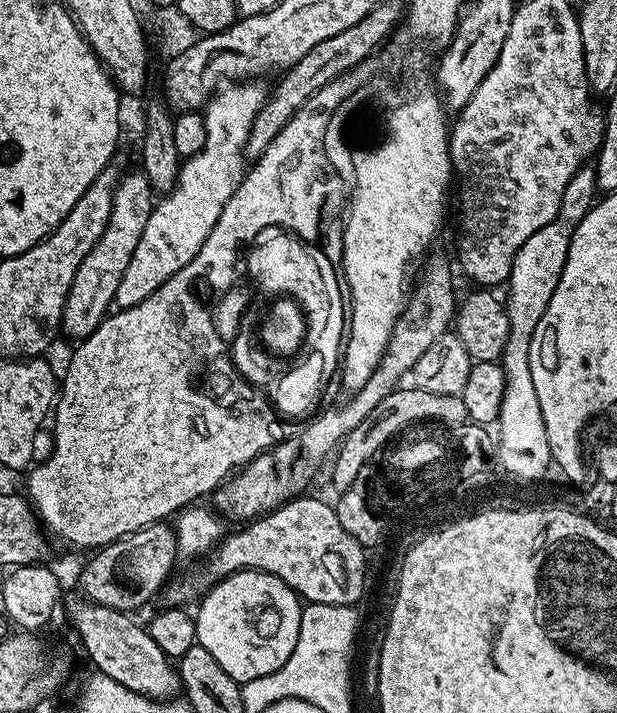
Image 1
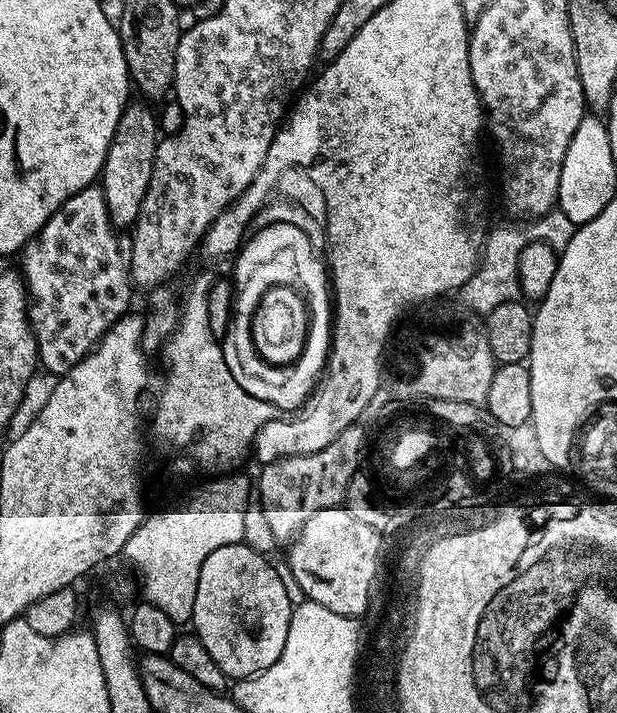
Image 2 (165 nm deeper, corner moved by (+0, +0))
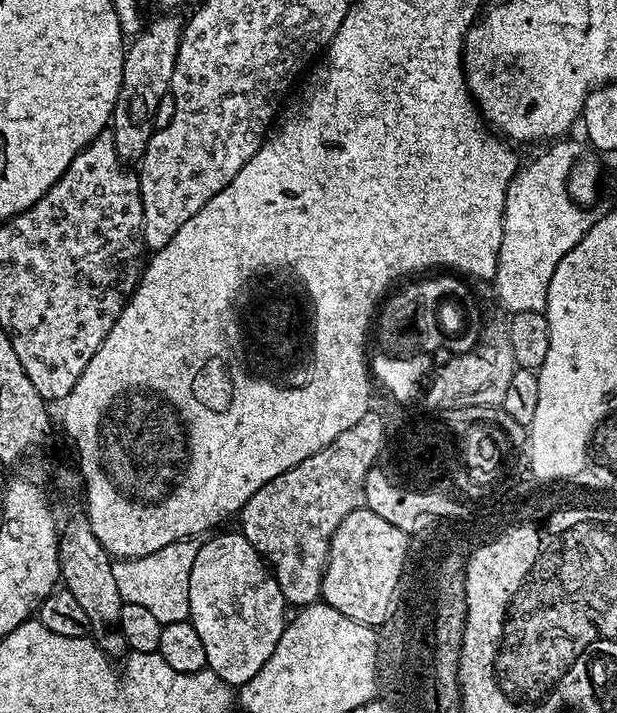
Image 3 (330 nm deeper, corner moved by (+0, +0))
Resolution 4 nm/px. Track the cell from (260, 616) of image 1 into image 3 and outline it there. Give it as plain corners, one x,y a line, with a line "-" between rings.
239,530
219,532
209,535
201,543
198,558
194,558
194,570
190,570
190,619
194,630
202,637
210,671
218,674
225,684
239,686
250,682
250,678
262,670
266,658
274,654
274,646
278,646
278,638
282,638
286,627
282,618
286,601
272,569
244,533

